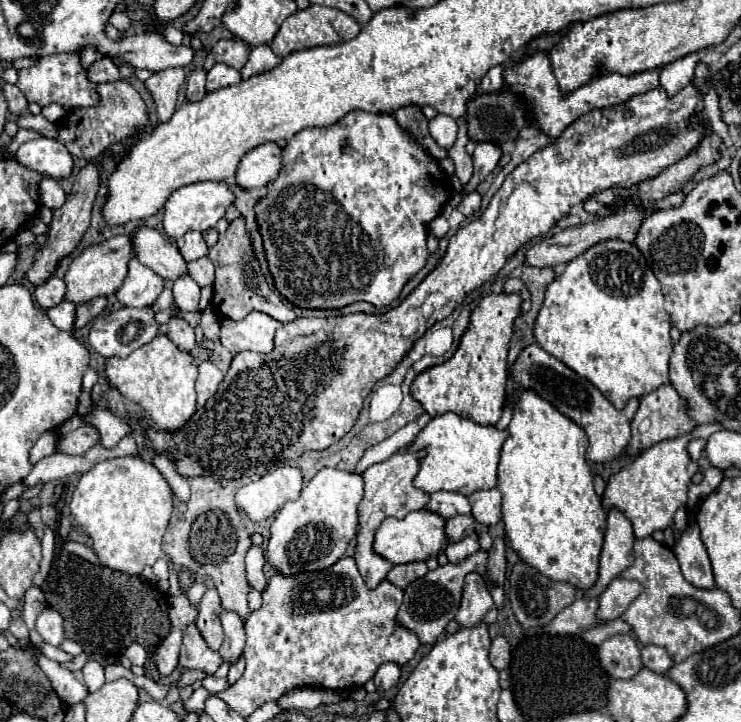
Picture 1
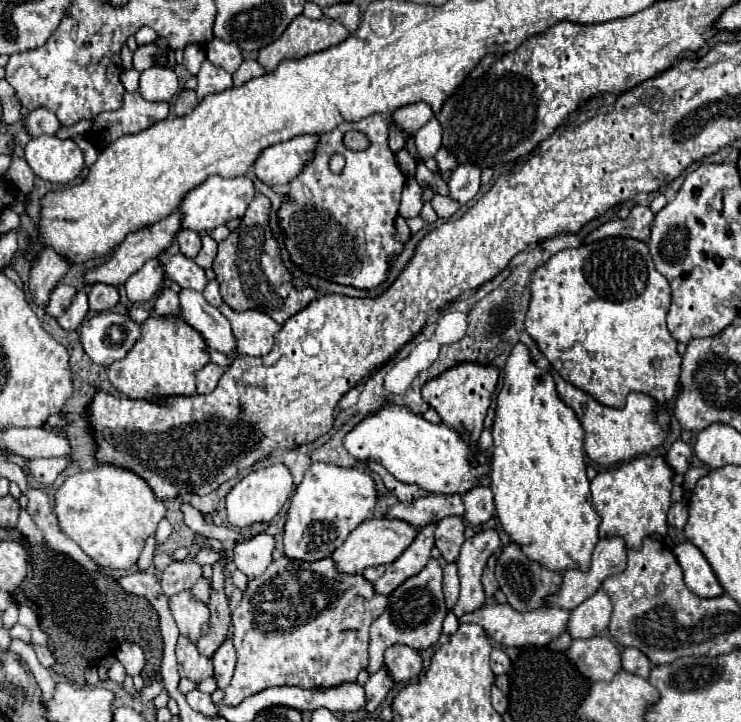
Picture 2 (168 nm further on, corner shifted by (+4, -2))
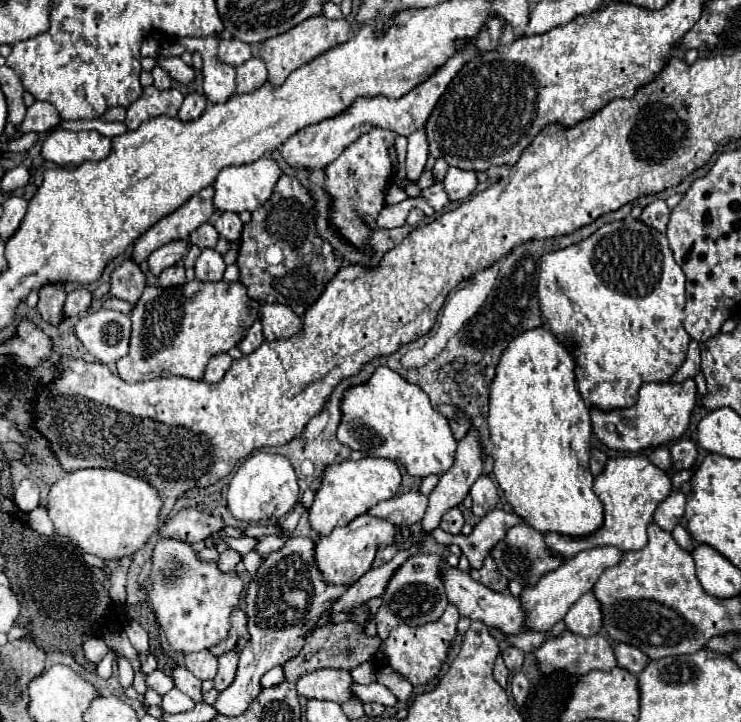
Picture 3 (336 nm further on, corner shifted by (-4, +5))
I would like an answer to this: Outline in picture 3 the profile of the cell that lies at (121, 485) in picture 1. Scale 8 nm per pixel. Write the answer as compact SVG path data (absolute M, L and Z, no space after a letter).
M85 468L69 472L51 486L47 502L49 518L53 520L55 530L69 536L85 552L103 560L133 556L141 550L159 528L161 506L163 500L149 482L111 468Z

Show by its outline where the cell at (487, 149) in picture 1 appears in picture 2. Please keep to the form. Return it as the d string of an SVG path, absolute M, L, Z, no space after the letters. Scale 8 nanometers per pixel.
M459 165L453 169L453 175L449 179L449 195L459 205L465 205L471 201L479 191L479 179L481 169L475 165Z

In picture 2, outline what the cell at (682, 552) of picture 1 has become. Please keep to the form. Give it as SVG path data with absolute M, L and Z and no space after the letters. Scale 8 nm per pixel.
M685 541L673 549L679 565L685 573L685 585L697 595L697 597L719 597L723 595L723 587L717 581L717 575L713 573L711 565L703 557L703 553L691 543Z

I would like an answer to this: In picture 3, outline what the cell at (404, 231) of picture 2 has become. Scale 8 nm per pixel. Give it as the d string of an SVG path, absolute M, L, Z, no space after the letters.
M407 198L405 202L393 204L393 206L385 206L377 218L377 226L379 228L399 228L405 224L407 214L411 208L421 208L427 216L433 216L435 210L429 206L429 202L425 198Z

